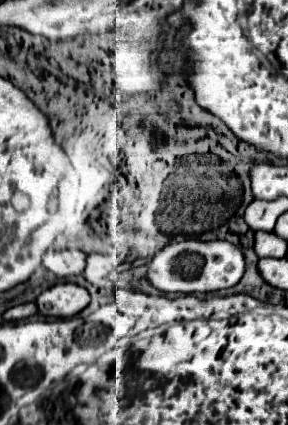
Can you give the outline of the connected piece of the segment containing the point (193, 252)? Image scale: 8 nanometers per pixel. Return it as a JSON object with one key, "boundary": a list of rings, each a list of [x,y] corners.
{"boundary":[[[184,240],[174,242],[162,248],[148,266],[148,280],[160,292],[178,292],[178,294],[194,294],[194,292],[216,292],[224,288],[232,288],[244,276],[244,256],[242,252],[226,242],[198,242],[198,240]]]}

